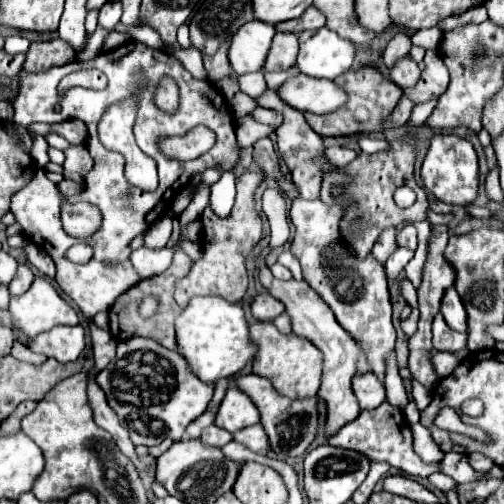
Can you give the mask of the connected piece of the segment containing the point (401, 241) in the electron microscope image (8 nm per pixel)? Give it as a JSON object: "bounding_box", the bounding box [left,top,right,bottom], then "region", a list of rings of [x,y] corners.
{"bounding_box":[396,224,416,250],"region":[[[406,224],[398,236],[396,236],[396,242],[398,246],[404,246],[408,250],[416,250],[416,228],[412,224]]]}

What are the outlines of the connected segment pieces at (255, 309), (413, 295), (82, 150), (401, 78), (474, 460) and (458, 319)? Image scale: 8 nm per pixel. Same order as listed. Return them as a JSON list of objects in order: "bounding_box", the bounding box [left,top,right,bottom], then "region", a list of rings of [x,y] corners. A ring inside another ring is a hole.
[{"bounding_box":[252,292,284,322],"region":[[[270,292],[258,294],[258,296],[254,298],[254,302],[252,302],[252,316],[258,318],[258,320],[270,322],[270,320],[274,320],[278,314],[282,314],[282,312],[284,312],[284,304],[282,304],[278,298],[274,298]]]},{"bounding_box":[399,279,417,307],"region":[[[406,279],[399,281],[402,296],[412,307],[417,307],[417,291],[412,285],[406,285]]]},{"bounding_box":[62,144,94,184],"region":[[[84,144],[82,146],[70,146],[68,150],[64,150],[64,156],[66,156],[66,160],[62,164],[64,178],[70,178],[70,180],[82,184],[86,172],[90,172],[90,168],[94,164],[88,148]]]},{"bounding_box":[390,58,420,88],"region":[[[402,58],[392,70],[390,70],[390,78],[394,84],[398,84],[400,88],[412,88],[416,86],[416,82],[420,80],[420,68],[416,62]]]},{"bounding_box":[468,454,494,472],"region":[[[470,454],[468,456],[468,462],[478,472],[488,472],[494,466],[494,462],[488,456],[484,456],[484,454]]]},{"bounding_box":[440,290,468,334],"region":[[[456,290],[446,292],[440,312],[444,314],[444,320],[452,330],[468,334],[468,314],[466,314],[466,308],[464,308],[462,300],[458,298]]]}]

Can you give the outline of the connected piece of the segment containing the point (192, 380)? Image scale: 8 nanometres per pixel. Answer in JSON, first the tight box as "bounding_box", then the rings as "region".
{"bounding_box":[96,338,214,446],"region":[[[130,338],[130,340],[118,342],[116,358],[110,360],[110,364],[96,376],[96,382],[104,390],[108,406],[118,414],[120,424],[130,432],[132,442],[144,444],[144,446],[156,446],[164,438],[180,440],[184,434],[184,428],[192,420],[196,420],[200,414],[206,412],[214,394],[214,384],[202,382],[188,368],[188,362],[178,350],[168,350],[162,344],[154,342],[152,338]]]}

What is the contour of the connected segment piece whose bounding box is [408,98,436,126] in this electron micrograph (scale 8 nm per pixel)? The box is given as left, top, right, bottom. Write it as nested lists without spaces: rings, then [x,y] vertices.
[[[432,98],[432,100],[428,100],[428,102],[416,104],[408,122],[410,122],[412,126],[420,126],[420,124],[424,124],[424,122],[426,122],[426,118],[432,114],[434,106],[436,106],[436,100],[434,100],[434,98]]]

